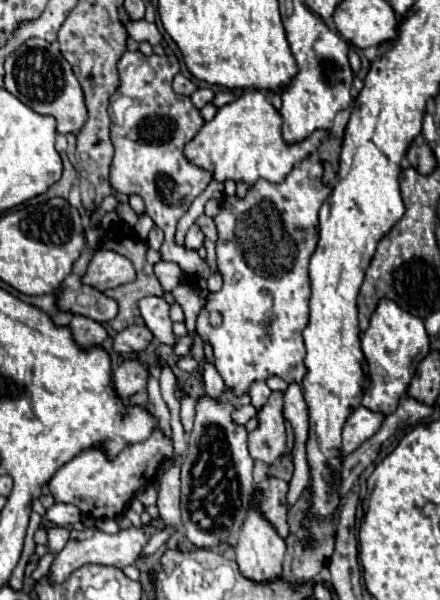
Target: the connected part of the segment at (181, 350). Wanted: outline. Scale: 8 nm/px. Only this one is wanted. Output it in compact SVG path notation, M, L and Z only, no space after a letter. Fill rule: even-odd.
M185 334L183 338L179 338L177 340L177 344L173 346L173 352L181 358L181 356L187 356L189 352L191 352L191 348L193 348L193 342L195 342L195 338L191 336L191 334Z

